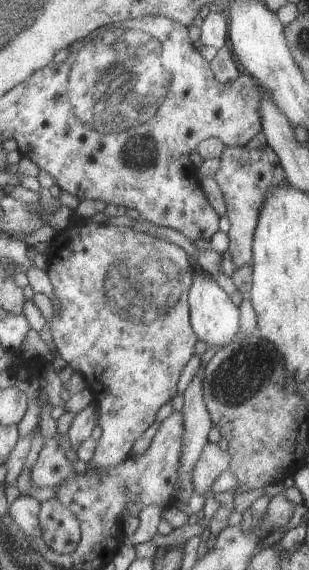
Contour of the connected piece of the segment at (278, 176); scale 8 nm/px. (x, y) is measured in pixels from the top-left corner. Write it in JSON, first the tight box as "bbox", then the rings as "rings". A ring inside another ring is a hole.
{"bbox":[214,144,287,268],"rings":[[[266,144],[260,148],[251,146],[226,146],[220,155],[220,167],[214,178],[224,195],[226,202],[226,215],[230,219],[228,238],[230,253],[233,263],[239,268],[252,263],[252,243],[254,231],[258,224],[258,215],[264,205],[266,193],[272,185],[287,183],[284,171],[280,166],[278,157]]]}

